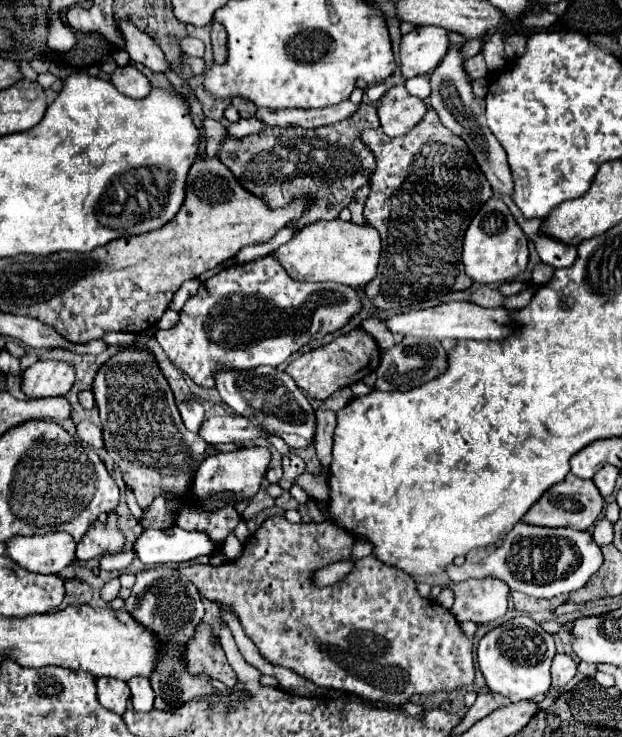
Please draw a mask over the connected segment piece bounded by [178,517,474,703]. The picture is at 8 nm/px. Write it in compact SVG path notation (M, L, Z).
M270 517L248 537L244 555L226 565L180 565L178 571L192 581L198 593L232 611L242 623L244 633L252 639L264 659L270 663L298 671L312 683L344 693L354 693L370 701L406 703L412 695L452 691L474 681L472 639L468 639L460 623L450 611L416 593L414 579L402 569L388 567L374 555L358 559L348 575L332 587L316 587L314 573L332 563L352 557L354 535L332 521L292 525L284 517Z

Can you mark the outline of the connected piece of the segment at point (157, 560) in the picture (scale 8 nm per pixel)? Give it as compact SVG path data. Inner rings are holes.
M174 525L164 531L142 531L134 543L134 549L142 563L162 565L214 555L216 543L202 531L184 531Z

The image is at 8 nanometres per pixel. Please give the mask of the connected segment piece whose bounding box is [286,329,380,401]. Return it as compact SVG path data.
M354 329L354 331L346 333L344 337L336 337L332 343L328 343L324 347L318 347L318 349L310 351L310 353L300 355L298 359L294 359L286 367L286 373L310 397L324 401L334 391L342 389L342 387L350 387L350 385L362 381L366 375L376 371L378 363L380 363L380 349L378 349L374 337L370 333L366 333L364 329Z

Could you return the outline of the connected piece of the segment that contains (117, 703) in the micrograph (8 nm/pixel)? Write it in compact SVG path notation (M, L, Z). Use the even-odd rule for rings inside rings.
M98 679L98 701L106 709L122 715L126 711L128 699L130 699L130 689L124 681L120 681L120 679Z

